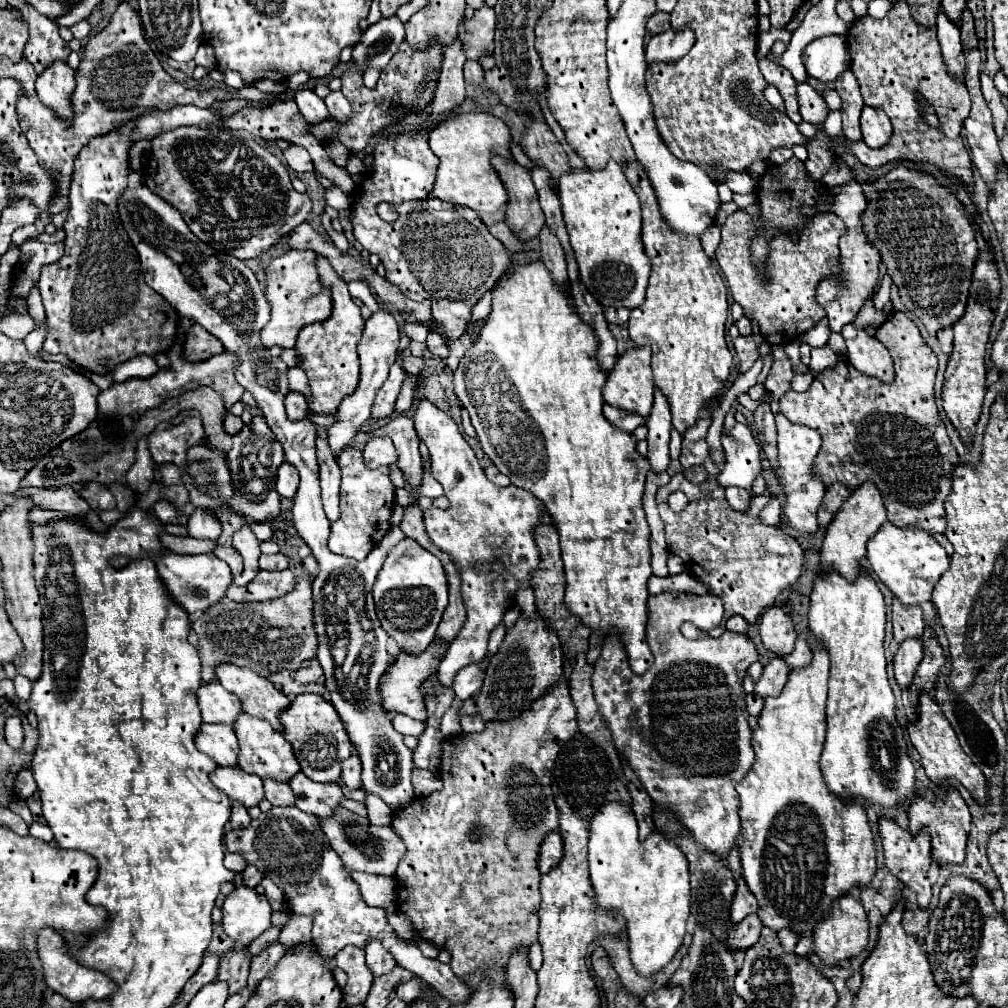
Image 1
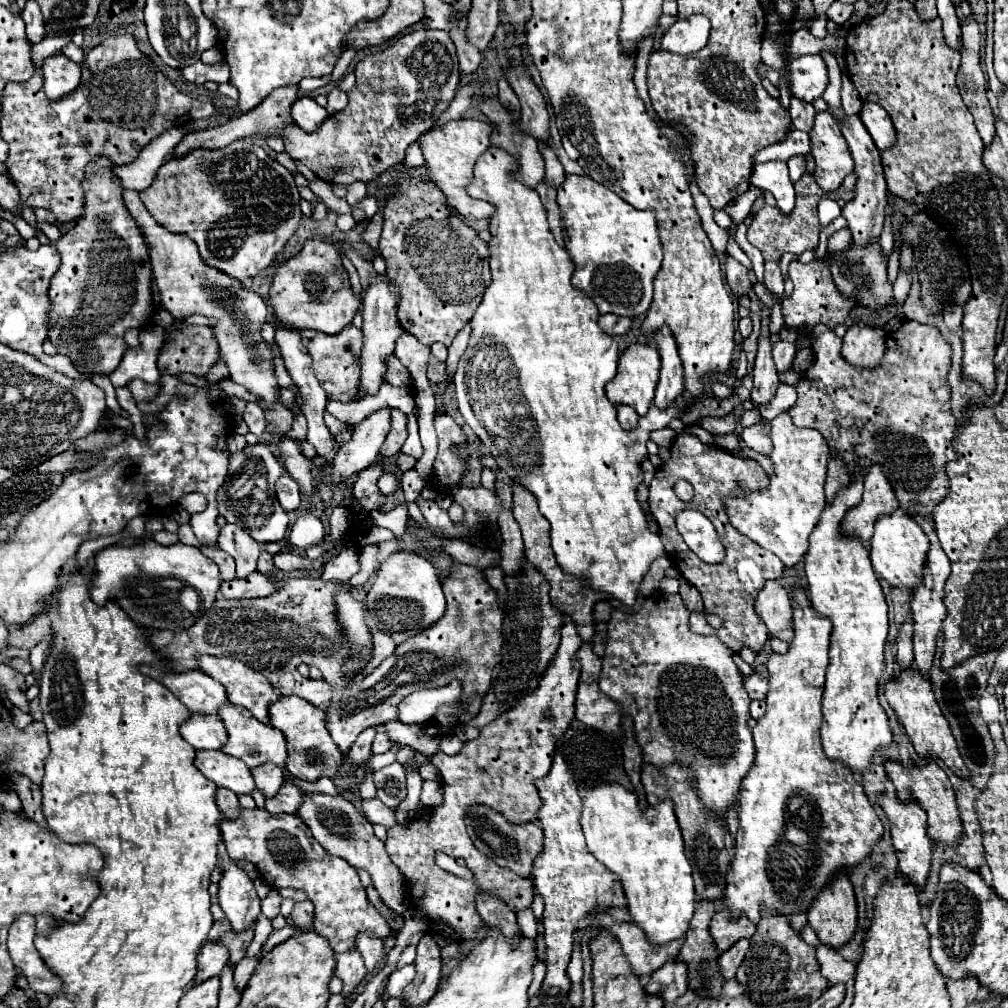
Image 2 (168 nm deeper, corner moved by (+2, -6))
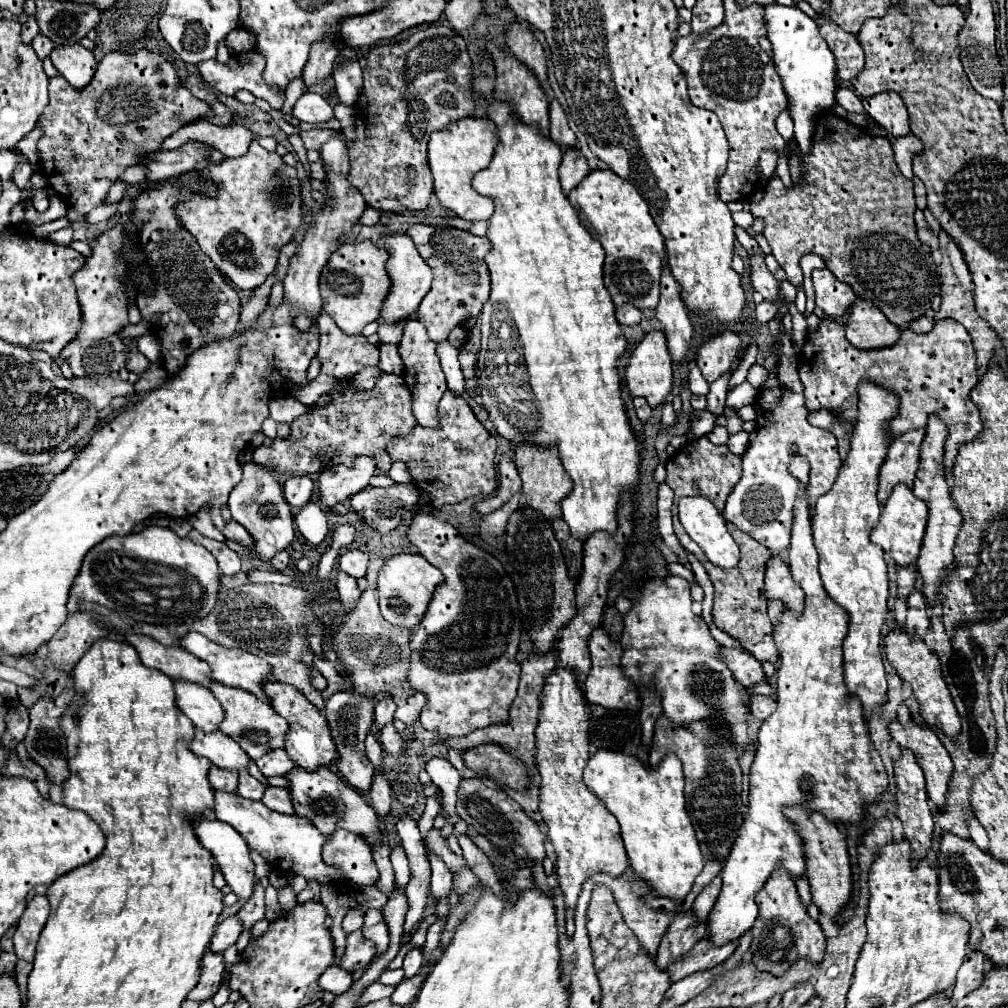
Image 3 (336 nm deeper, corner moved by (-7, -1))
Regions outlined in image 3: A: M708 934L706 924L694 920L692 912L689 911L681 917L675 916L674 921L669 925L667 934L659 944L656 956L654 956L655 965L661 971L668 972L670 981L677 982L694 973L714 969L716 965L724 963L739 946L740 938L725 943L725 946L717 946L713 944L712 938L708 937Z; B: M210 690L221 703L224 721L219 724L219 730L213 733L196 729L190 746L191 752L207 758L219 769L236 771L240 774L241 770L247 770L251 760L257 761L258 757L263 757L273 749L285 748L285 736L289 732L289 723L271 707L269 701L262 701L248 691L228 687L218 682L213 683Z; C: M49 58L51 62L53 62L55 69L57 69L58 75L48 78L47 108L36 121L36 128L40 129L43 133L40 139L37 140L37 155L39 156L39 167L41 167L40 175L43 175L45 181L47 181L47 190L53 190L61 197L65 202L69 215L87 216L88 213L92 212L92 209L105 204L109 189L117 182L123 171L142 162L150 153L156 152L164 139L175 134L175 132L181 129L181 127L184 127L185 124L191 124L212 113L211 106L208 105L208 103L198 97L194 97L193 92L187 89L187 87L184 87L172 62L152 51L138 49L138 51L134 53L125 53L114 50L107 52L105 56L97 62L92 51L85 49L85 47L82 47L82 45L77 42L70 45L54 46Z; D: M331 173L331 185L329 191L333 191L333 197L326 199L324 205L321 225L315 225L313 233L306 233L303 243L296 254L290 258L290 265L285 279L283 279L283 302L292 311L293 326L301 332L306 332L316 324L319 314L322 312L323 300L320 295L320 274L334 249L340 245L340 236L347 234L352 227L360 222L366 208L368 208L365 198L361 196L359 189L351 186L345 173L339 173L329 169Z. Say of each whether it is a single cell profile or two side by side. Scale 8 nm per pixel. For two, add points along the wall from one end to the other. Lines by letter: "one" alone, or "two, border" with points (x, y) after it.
A: two, border (707, 937), (704, 936), (684, 957), (676, 960), (667, 969), (668, 971)
B: two, border (219, 730), (230, 736), (252, 759)
C: two, border (98, 62), (92, 77), (83, 88), (74, 88), (60, 74), (58, 75)
D: one

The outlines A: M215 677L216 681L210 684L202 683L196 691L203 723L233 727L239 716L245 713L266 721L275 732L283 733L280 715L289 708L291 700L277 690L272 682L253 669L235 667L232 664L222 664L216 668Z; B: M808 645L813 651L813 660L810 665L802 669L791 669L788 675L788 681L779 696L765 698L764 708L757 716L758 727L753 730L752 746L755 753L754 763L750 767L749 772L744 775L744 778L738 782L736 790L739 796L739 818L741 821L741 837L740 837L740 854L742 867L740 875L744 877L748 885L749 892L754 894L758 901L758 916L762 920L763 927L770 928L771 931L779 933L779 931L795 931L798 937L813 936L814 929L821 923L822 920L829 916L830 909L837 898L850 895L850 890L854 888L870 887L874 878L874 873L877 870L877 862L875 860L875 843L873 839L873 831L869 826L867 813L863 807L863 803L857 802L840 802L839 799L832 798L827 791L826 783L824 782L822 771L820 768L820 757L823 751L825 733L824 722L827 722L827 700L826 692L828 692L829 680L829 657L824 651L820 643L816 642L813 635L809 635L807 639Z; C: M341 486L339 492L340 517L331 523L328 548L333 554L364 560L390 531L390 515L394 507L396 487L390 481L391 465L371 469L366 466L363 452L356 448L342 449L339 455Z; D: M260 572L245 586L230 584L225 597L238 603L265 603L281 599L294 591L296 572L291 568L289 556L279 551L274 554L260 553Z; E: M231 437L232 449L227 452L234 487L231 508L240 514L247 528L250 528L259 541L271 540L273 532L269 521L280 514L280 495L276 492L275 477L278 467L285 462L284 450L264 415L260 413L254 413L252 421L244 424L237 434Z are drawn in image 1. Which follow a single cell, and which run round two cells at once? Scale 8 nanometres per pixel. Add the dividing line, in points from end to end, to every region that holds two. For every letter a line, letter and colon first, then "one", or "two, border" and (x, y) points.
A: two, border (216, 681), (238, 698), (243, 712)
B: one
C: one
D: two, border (290, 568), (278, 570), (261, 569)
E: two, border (241, 516), (244, 515), (250, 520), (268, 521)

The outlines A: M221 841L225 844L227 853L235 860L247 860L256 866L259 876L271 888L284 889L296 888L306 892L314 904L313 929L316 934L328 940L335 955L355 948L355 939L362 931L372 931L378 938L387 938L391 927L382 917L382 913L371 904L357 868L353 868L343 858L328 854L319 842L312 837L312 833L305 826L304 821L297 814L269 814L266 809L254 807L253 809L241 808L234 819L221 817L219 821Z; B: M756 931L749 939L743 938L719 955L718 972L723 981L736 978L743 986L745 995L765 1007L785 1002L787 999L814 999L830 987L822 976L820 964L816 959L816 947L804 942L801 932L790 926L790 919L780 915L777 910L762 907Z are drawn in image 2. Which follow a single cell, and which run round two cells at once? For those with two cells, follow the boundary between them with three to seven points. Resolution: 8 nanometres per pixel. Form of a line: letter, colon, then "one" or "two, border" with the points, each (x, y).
A: one
B: two, border (749, 939), (749, 945), (735, 976)

